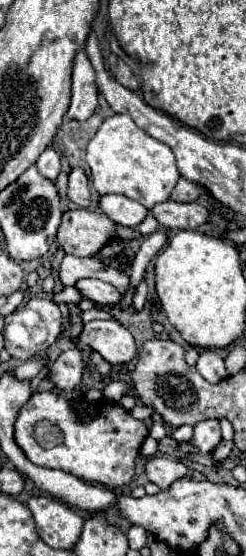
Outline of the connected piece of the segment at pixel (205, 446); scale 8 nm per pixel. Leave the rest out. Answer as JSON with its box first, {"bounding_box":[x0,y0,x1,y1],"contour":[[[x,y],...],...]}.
{"bounding_box":[191,418,221,454],"contour":[[[215,418],[209,420],[201,420],[195,426],[195,434],[191,440],[203,454],[209,454],[215,450],[215,446],[221,442],[221,428],[219,422]]]}

